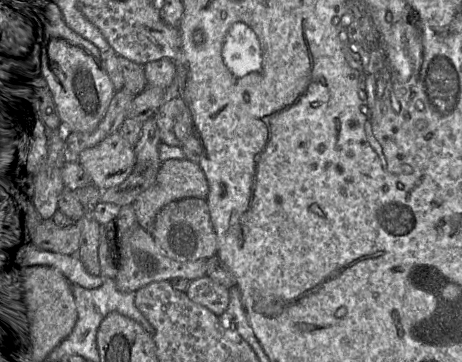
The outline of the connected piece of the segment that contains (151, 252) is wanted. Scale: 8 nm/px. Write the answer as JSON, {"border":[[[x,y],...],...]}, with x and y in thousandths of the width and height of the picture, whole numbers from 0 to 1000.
{"border":[[[301,624],[273,669],[273,682],[262,688],[255,751],[247,773],[255,801],[271,809],[294,807],[327,779],[370,776],[377,768],[416,776],[446,760],[446,718],[392,724],[361,710],[340,680],[327,644]]]}

